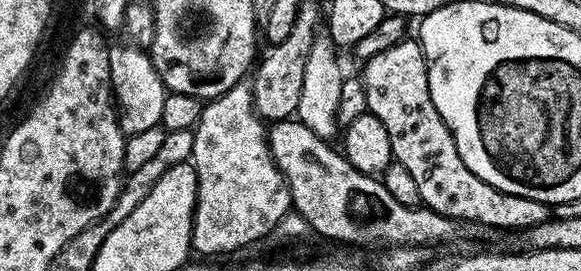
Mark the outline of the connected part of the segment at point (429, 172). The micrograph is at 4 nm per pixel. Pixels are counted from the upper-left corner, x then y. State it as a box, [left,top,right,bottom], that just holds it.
[362,40,550,232]

